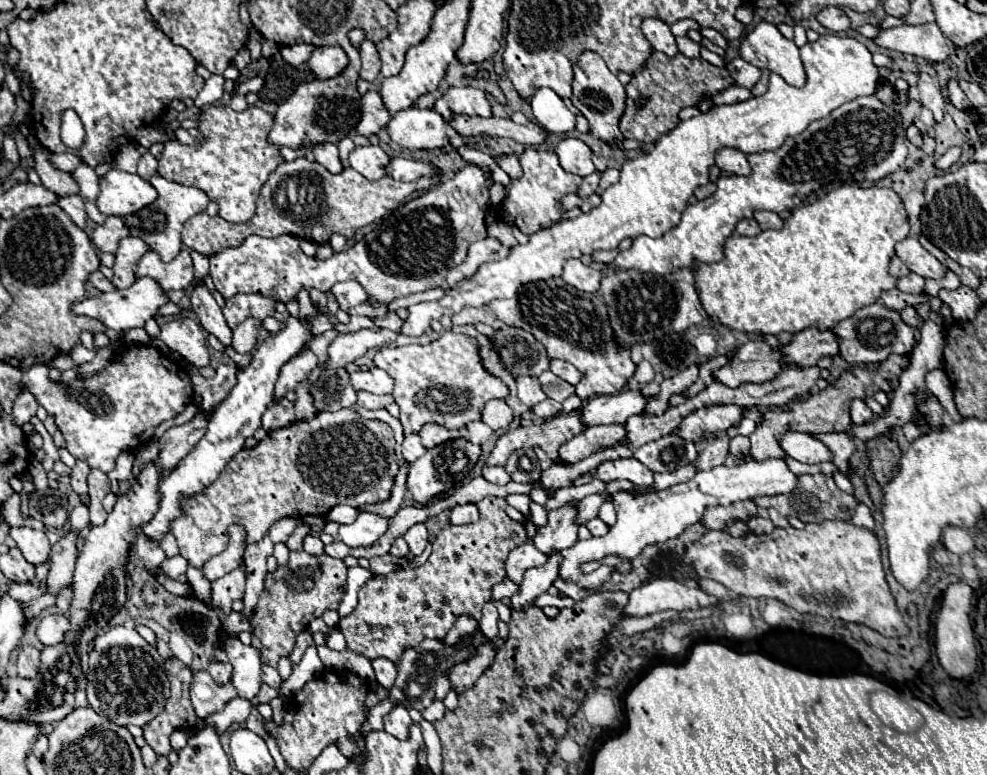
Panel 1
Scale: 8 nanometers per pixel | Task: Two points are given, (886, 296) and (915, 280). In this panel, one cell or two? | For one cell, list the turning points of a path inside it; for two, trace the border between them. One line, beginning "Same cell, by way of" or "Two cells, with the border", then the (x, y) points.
Two cells, with the border (895, 288), (898, 288), (901, 292), (904, 292), (905, 294), (919, 295), (924, 293)

